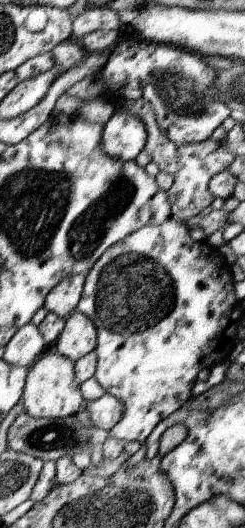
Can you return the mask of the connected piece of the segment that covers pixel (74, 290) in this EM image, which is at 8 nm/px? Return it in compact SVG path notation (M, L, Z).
M85 273L67 277L46 297L44 307L52 313L63 318L68 318L79 305L83 297L84 281L87 279Z

